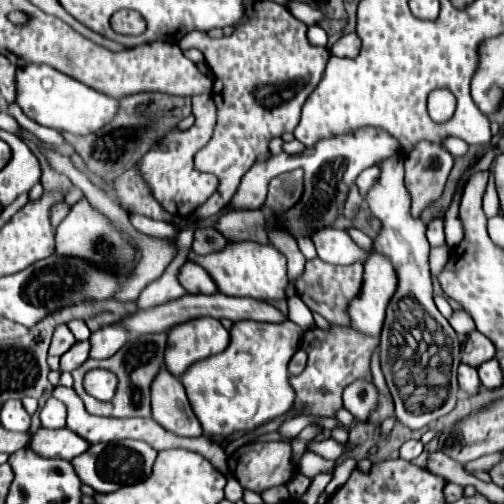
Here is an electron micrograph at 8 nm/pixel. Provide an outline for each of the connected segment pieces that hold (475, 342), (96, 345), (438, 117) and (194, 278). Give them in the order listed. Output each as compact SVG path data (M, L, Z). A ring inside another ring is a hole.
M479 331L469 333L465 341L469 341L469 343L461 345L461 361L463 363L477 367L483 361L489 361L495 357L495 345L485 335L481 335Z
M105 325L91 333L89 357L91 359L111 357L117 349L121 349L121 345L125 345L125 341L129 341L129 335L125 335L123 331L125 329L121 329L121 325Z
M437 89L429 93L429 103L427 110L429 117L436 123L448 121L456 109L456 98L449 89Z
M187 261L179 269L177 279L181 281L181 285L185 287L187 293L205 293L205 295L209 295L209 293L217 291L217 287L215 287L213 279L209 277L209 273L203 267L199 267L197 263L191 263L191 261Z

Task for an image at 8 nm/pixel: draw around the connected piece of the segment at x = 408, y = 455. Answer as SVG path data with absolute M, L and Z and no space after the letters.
M405 441L403 447L401 447L401 459L411 461L411 459L419 457L421 451L423 451L423 443L421 441Z

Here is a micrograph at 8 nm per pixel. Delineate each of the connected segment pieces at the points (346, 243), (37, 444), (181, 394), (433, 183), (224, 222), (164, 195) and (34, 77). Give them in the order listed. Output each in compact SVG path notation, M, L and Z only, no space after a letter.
M337 227L331 229L317 229L317 233L311 235L319 259L333 265L351 265L353 261L365 263L367 253L359 249L348 233Z
M41 427L39 431L33 433L29 447L41 457L47 457L47 459L59 457L59 459L71 461L73 457L85 453L85 449L89 449L89 443L79 435L73 435L73 431L69 431L67 427L63 429Z
M165 367L159 369L151 383L153 419L167 431L181 437L201 437L203 429L191 411L181 381Z
M419 141L405 157L405 187L411 195L413 217L419 217L441 197L451 167L451 153L431 141Z
M229 211L221 213L213 227L232 242L252 240L269 243L265 224L263 211Z
M195 95L193 107L197 107L197 119L195 119L193 127L187 131L177 131L177 129L169 131L139 161L139 169L145 177L145 181L149 183L155 199L165 207L165 211L169 211L171 215L183 217L183 219L191 217L195 213L195 209L199 205L203 205L217 191L217 177L213 177L211 173L195 171L195 167L193 167L195 151L203 149L213 135L217 109L215 109L211 95Z
M49 65L19 67L17 75L15 75L15 83L17 83L15 103L23 109L23 113L31 121L35 121L43 127L51 127L55 131L67 131L73 135L95 133L97 129L101 129L101 125L107 125L119 109L117 99L97 93L95 89L91 89L83 83L77 83L77 79L73 79L65 73L59 73Z

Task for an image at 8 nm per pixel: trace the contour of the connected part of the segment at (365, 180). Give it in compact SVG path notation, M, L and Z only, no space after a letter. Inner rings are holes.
M373 165L373 167L369 167L369 169L365 169L365 171L361 171L359 173L359 177L357 177L357 185L359 185L359 189L361 189L361 193L365 195L367 191L369 191L369 187L375 183L375 179L379 177L379 169L377 169L377 165Z

